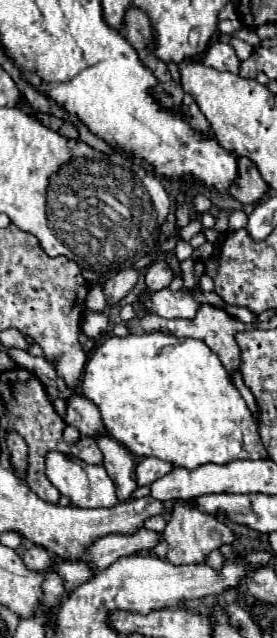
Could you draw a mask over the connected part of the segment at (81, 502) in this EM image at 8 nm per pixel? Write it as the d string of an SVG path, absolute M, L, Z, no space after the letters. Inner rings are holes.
M49 452L47 454L47 478L77 508L113 508L119 502L115 496L115 484L101 464L91 466L91 464L83 464L81 460L63 456L61 452Z

